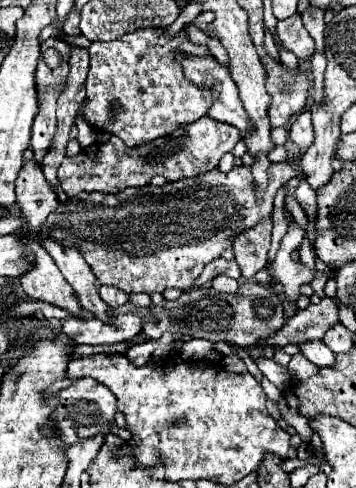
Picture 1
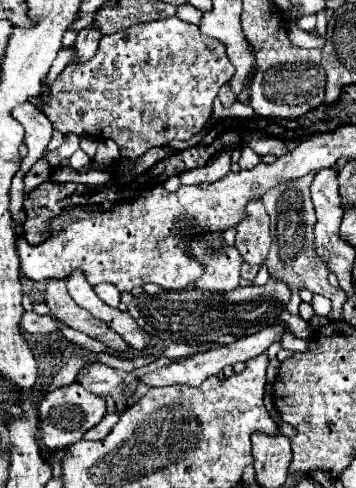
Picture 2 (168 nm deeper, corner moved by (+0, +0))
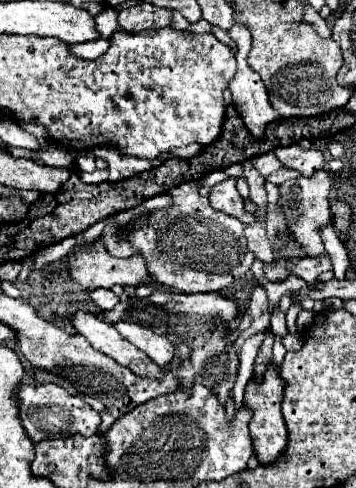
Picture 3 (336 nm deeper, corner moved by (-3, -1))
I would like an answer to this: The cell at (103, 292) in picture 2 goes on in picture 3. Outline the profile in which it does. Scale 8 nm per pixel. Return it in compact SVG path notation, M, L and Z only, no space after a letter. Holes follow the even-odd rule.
M95 288L91 292L91 300L101 308L101 310L111 310L117 302L119 302L119 296L113 292L113 290L107 290L107 288Z

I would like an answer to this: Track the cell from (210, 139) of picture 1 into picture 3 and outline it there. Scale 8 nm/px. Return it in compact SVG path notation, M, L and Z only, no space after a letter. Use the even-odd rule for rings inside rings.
M227 178L219 184L215 184L209 192L209 202L215 210L221 210L229 216L235 216L243 224L247 224L253 218L251 214L245 214L245 210L243 210L243 198L235 188L235 178Z

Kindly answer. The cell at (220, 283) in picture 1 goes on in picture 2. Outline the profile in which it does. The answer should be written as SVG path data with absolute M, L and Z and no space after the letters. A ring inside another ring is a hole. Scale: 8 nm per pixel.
M206 233L200 239L192 239L188 241L188 247L192 249L192 257L196 257L196 261L200 261L204 265L204 273L200 279L196 279L196 287L204 289L204 291L232 291L240 285L240 265L244 263L244 259L240 257L240 253L230 247L224 241L224 233Z

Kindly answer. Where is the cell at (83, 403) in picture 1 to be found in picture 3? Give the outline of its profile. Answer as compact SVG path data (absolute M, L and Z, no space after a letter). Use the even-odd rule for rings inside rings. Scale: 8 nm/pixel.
M41 384L41 386L19 386L19 400L21 400L21 416L23 426L27 434L31 434L33 442L41 440L55 440L55 438L69 438L75 434L81 436L95 436L97 428L101 424L101 416L97 410L93 410L87 402L83 402L83 396L73 396L65 388L57 384Z

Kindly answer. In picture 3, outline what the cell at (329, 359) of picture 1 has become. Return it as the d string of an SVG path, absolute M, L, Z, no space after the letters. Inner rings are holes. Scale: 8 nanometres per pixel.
M275 310L275 314L271 314L271 330L279 338L285 338L289 334L287 324L285 324L285 314L281 310Z

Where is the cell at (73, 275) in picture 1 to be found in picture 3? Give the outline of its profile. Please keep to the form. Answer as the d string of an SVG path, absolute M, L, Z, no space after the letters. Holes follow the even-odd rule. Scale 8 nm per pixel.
M119 320L113 326L125 340L135 344L141 352L145 352L157 366L167 366L173 360L175 348L167 338L157 336L147 328L133 322L125 322L125 320Z

